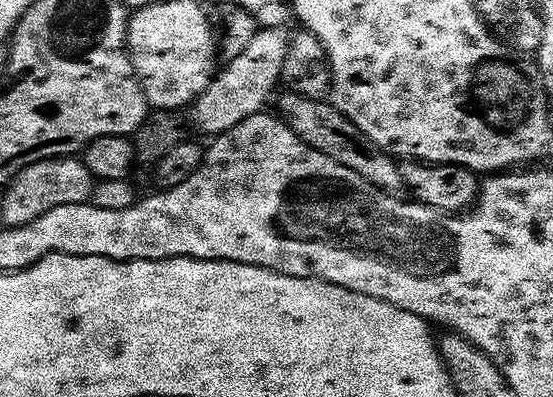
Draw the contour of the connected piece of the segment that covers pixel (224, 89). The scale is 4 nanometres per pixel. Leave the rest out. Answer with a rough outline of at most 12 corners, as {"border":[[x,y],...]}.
{"border":[[260,27],[193,105],[207,138],[260,115],[289,32]]}

